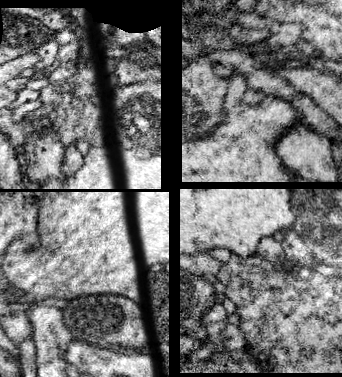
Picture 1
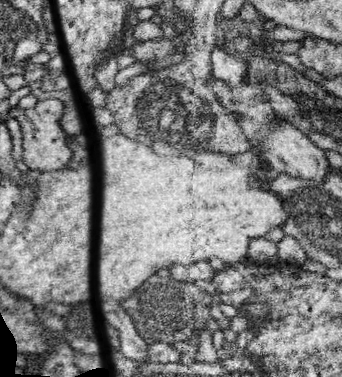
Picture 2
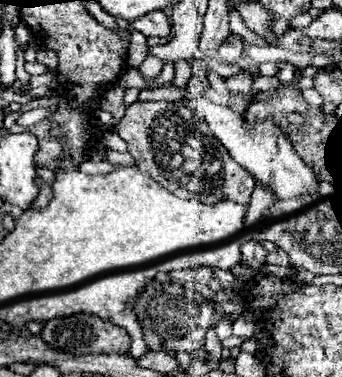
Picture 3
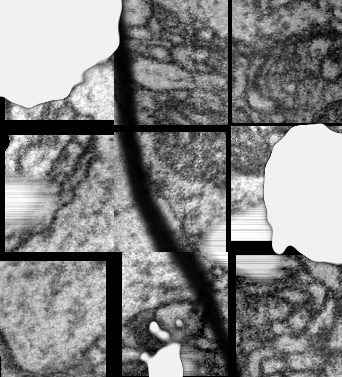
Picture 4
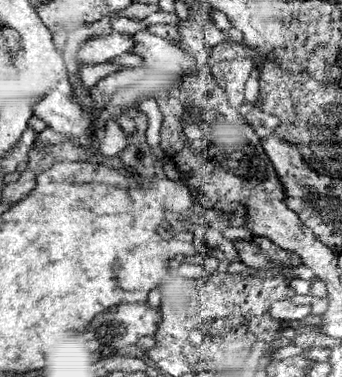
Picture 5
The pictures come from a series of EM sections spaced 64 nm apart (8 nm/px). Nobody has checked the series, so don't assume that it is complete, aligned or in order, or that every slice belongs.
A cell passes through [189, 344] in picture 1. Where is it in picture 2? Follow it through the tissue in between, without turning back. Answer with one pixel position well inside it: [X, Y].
[160, 352]

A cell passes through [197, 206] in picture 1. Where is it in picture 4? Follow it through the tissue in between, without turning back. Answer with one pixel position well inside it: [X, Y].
[129, 241]

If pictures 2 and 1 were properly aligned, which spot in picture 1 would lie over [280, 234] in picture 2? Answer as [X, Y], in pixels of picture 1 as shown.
[282, 235]

